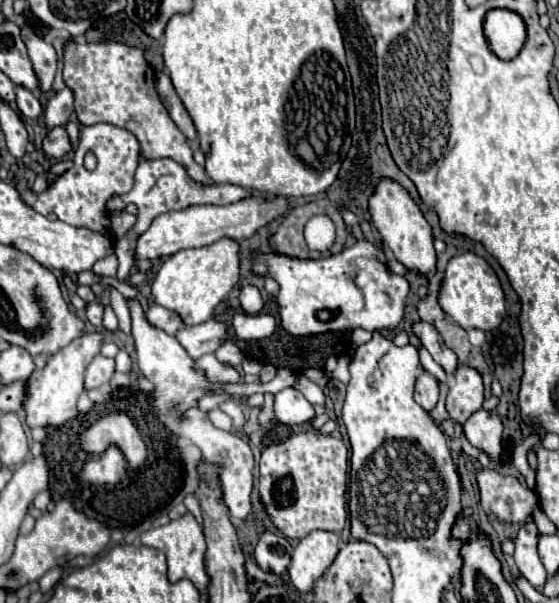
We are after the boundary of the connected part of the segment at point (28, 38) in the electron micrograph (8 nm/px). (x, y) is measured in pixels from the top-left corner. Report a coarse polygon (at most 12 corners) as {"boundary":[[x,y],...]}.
{"boundary":[[27,25],[21,37],[39,79],[39,93],[49,93],[57,71],[55,49]]}

